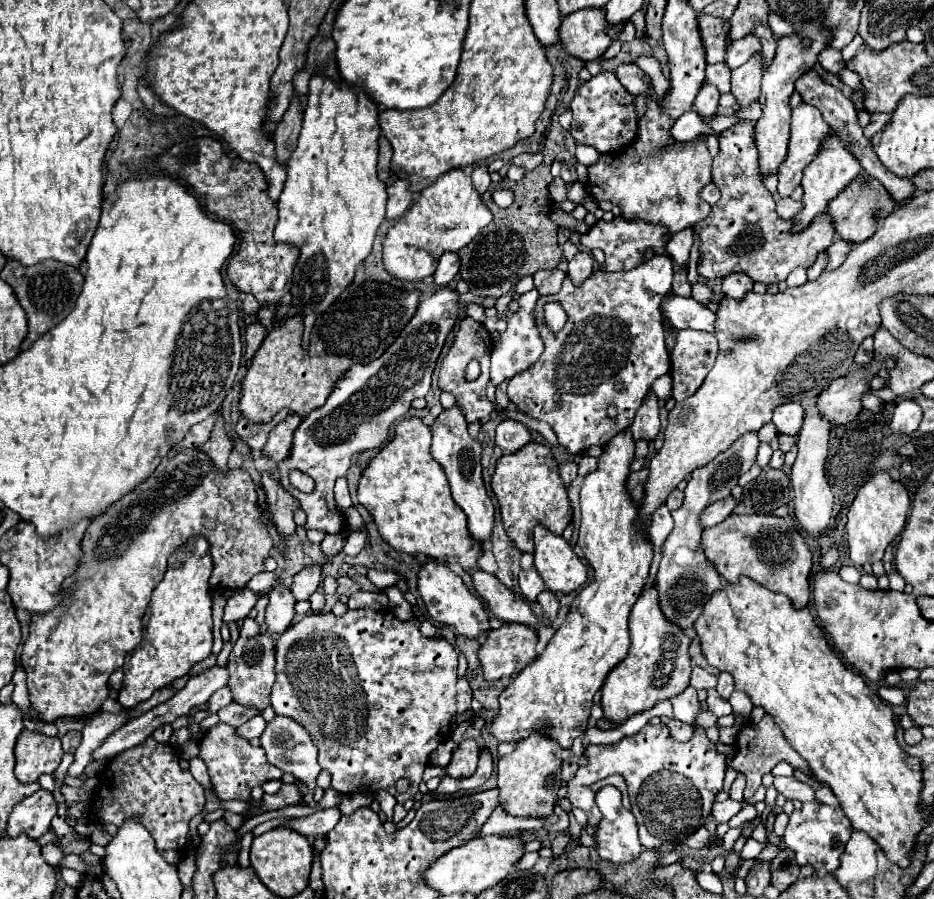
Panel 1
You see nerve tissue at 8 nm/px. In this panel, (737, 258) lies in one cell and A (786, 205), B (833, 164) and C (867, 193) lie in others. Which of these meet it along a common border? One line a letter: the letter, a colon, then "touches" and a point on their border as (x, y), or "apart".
A: touches (778, 214)
B: touches (806, 226)
C: touches (831, 223)

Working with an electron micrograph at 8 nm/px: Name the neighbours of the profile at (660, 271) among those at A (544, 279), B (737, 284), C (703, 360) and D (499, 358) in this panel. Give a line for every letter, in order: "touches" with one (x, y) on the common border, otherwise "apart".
A: touches (556, 292)
B: apart
C: touches (669, 362)
D: touches (539, 336)

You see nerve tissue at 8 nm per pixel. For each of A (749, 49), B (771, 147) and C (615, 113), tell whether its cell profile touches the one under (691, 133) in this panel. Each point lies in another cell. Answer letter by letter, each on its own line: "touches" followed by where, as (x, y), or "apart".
A: apart
B: apart
C: apart

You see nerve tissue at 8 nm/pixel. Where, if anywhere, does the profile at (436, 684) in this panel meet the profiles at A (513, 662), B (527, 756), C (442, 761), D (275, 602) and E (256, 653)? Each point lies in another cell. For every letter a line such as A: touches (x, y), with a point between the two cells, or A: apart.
A: apart
B: apart
C: touches (435, 749)
D: touches (284, 632)
E: touches (274, 672)

